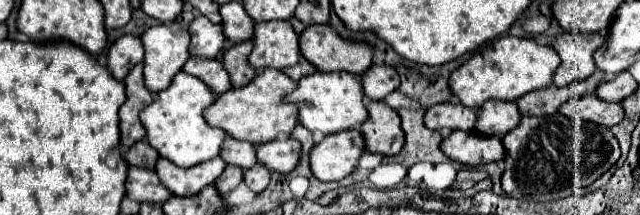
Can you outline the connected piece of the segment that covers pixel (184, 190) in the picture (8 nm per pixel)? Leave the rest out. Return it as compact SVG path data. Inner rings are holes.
M221 156L201 162L197 166L191 166L191 168L181 168L181 166L173 164L171 160L161 158L157 162L155 172L159 174L161 182L175 196L195 196L197 192L201 192L201 188L213 184L217 180L217 176L221 176L225 166L227 164L225 164L225 160L221 160Z

